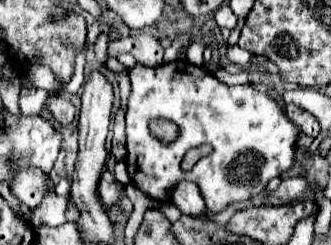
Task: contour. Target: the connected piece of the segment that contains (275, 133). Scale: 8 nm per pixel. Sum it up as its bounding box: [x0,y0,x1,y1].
[126,59,298,213]

